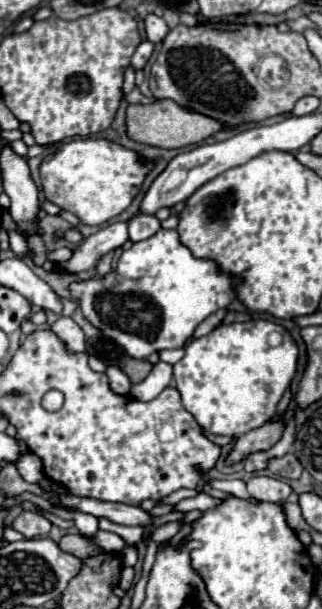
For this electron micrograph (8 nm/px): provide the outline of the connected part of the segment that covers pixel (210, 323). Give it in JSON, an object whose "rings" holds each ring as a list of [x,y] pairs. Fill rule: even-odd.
{"rings":[[[218,310],[218,312],[214,312],[214,314],[210,314],[196,330],[194,330],[194,338],[200,338],[200,336],[206,336],[206,334],[210,334],[220,322],[222,322],[222,318],[224,318],[224,314],[226,314],[226,310]]]}

